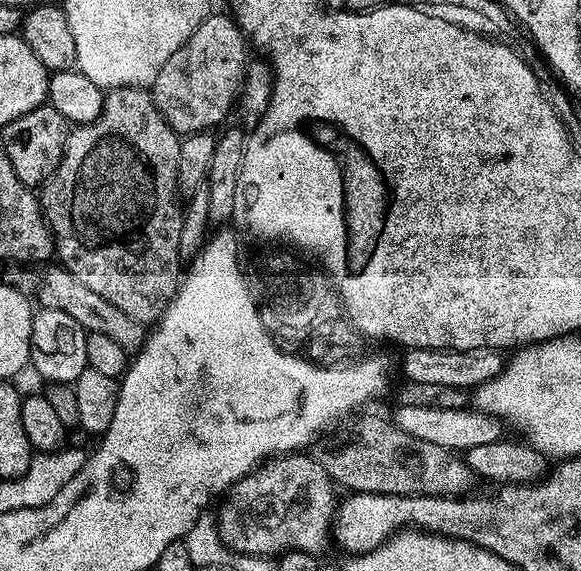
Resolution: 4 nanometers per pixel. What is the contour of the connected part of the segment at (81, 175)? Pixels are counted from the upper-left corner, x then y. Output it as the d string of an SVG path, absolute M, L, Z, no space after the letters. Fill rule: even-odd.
M147 88L142 89L114 89L111 90L104 98L104 107L100 114L95 117L88 125L76 125L75 128L69 132L66 143L64 144L64 154L58 163L58 167L49 175L48 180L44 182L42 188L39 190L38 196L40 198L40 208L44 210L44 219L48 222L48 228L52 230L54 238L54 253L58 258L60 256L59 264L68 272L74 275L74 279L78 279L78 283L86 283L86 287L90 287L90 291L94 291L94 295L102 295L102 299L106 299L106 303L114 303L114 307L118 307L118 311L126 311L126 315L130 315L130 319L136 320L138 317L153 317L155 322L159 322L166 310L168 310L169 303L176 295L176 290L180 288L182 280L182 262L179 255L179 235L182 233L182 223L178 222L176 210L169 204L169 186L172 185L172 168L179 167L179 151L181 138L174 130L166 123L164 116L158 111L154 102L152 102L152 94Z

